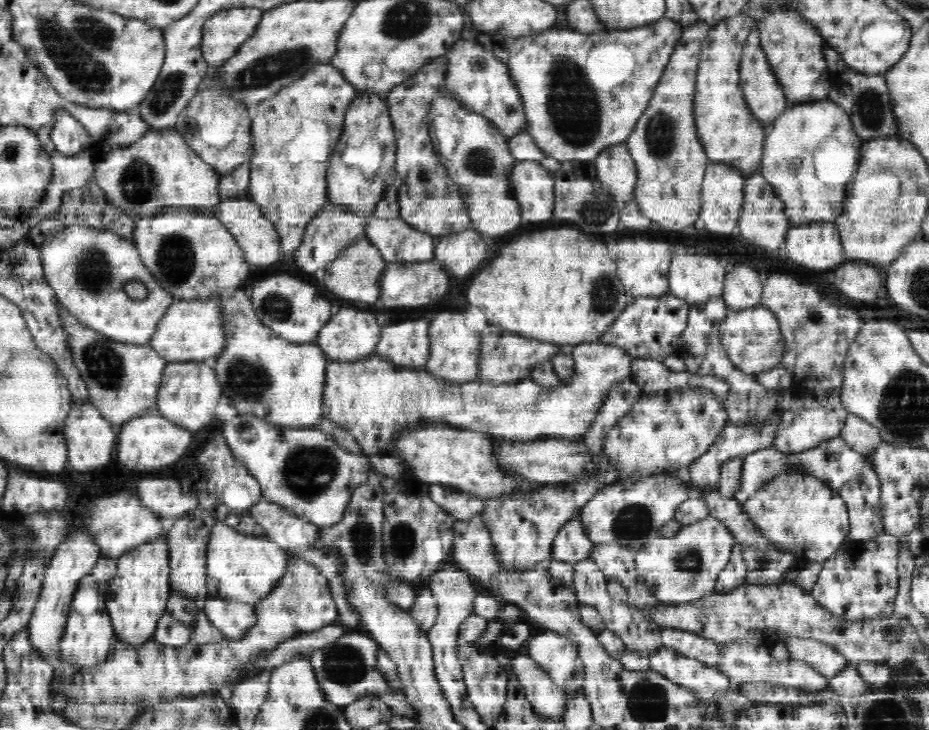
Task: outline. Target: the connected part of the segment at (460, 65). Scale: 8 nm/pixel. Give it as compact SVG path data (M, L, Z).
M464 39L456 42L455 46L445 56L448 60L447 73L443 80L442 88L453 90L459 94L460 101L466 107L490 117L508 139L524 132L526 115L521 101L519 86L510 78L506 64L500 62L495 53L488 52L476 40Z

